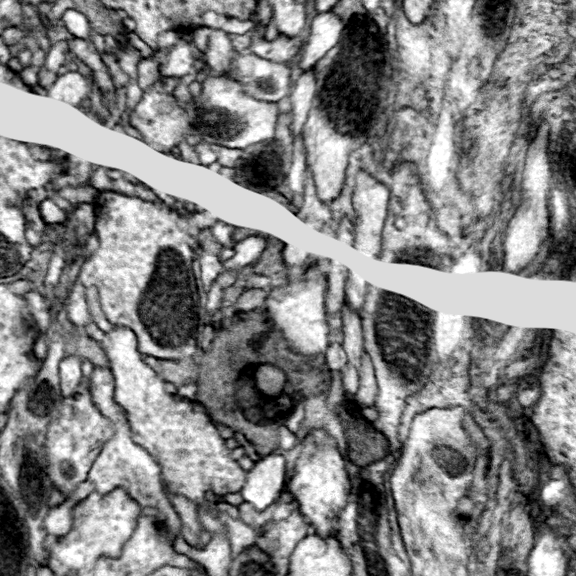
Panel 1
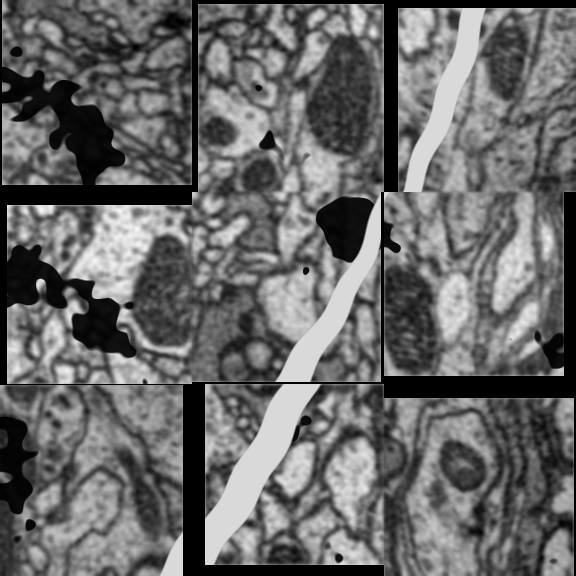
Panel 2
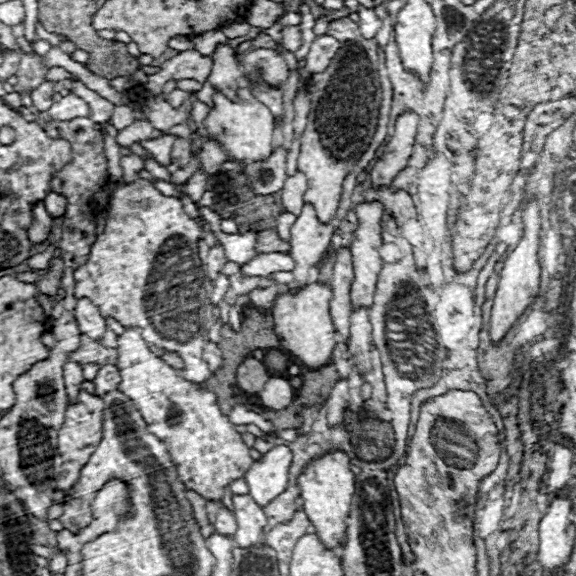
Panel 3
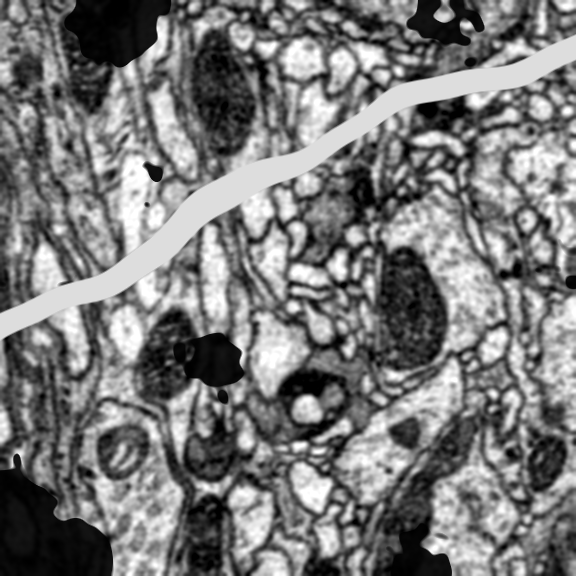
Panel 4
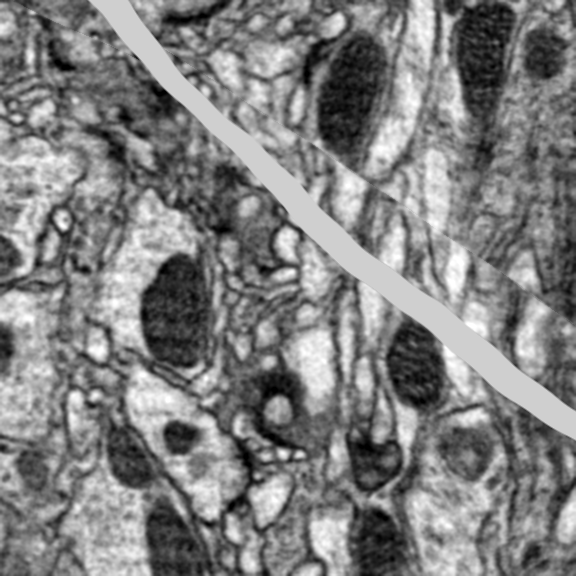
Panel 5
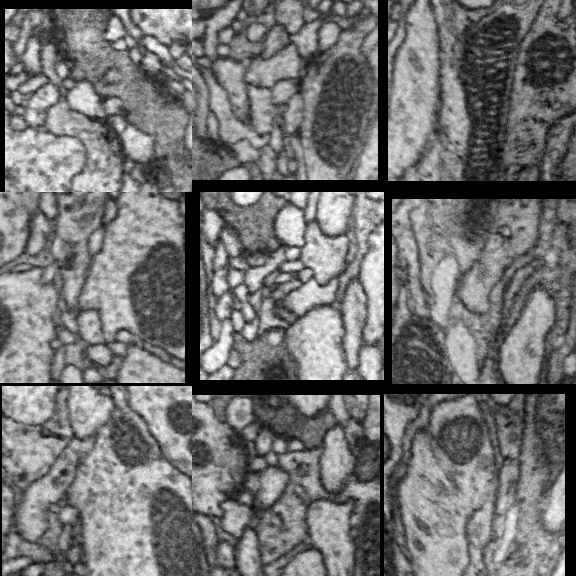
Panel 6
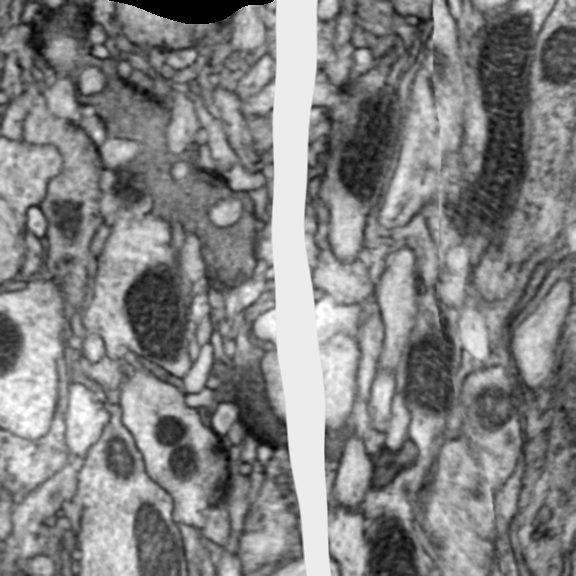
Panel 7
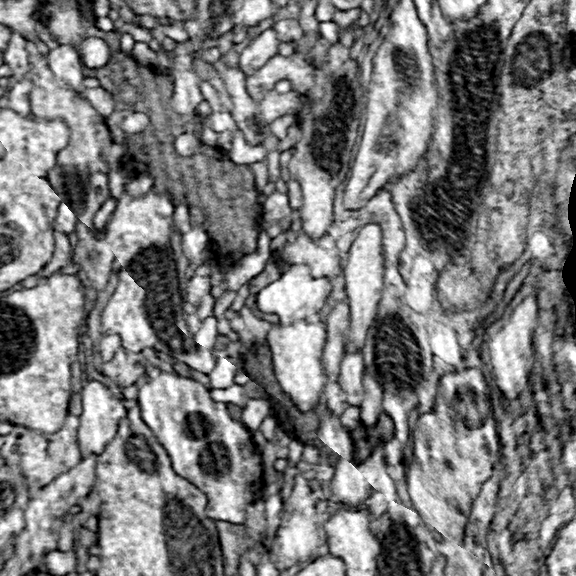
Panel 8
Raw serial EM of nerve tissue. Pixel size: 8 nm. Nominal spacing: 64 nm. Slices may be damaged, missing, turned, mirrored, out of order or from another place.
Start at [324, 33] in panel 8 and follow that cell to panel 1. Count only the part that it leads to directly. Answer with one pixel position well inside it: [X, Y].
[326, 31]

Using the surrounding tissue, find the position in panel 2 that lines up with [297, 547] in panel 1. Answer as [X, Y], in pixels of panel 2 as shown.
[328, 537]

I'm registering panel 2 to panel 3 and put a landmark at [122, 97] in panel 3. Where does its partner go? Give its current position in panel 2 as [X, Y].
[108, 82]

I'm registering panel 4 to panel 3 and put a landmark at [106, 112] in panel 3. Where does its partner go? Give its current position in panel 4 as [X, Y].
[474, 122]

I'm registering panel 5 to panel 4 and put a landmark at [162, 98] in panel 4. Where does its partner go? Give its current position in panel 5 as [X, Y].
[409, 87]

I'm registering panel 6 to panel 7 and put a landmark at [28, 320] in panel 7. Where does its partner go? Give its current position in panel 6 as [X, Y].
[25, 302]

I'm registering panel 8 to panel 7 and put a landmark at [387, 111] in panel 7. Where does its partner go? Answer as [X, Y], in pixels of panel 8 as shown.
[351, 85]

